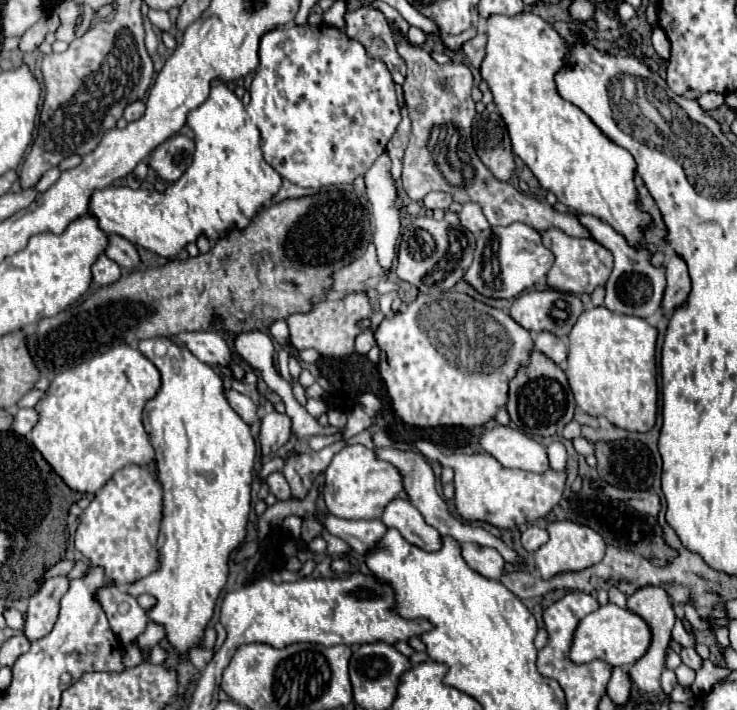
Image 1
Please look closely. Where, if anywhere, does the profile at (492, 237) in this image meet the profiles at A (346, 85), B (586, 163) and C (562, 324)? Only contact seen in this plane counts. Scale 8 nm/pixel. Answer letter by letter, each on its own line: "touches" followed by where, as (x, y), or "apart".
A: apart
B: apart
C: touches (520, 294)

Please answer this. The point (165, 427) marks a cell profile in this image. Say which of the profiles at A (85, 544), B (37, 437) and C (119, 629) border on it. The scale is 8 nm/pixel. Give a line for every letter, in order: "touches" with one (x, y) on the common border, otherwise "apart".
A: touches (158, 528)
B: touches (149, 400)
C: touches (130, 593)

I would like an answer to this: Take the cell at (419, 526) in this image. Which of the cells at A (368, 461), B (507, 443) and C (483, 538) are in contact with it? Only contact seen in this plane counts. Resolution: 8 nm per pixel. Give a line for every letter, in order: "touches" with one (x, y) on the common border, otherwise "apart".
A: touches (389, 503)
B: apart
C: touches (425, 519)

